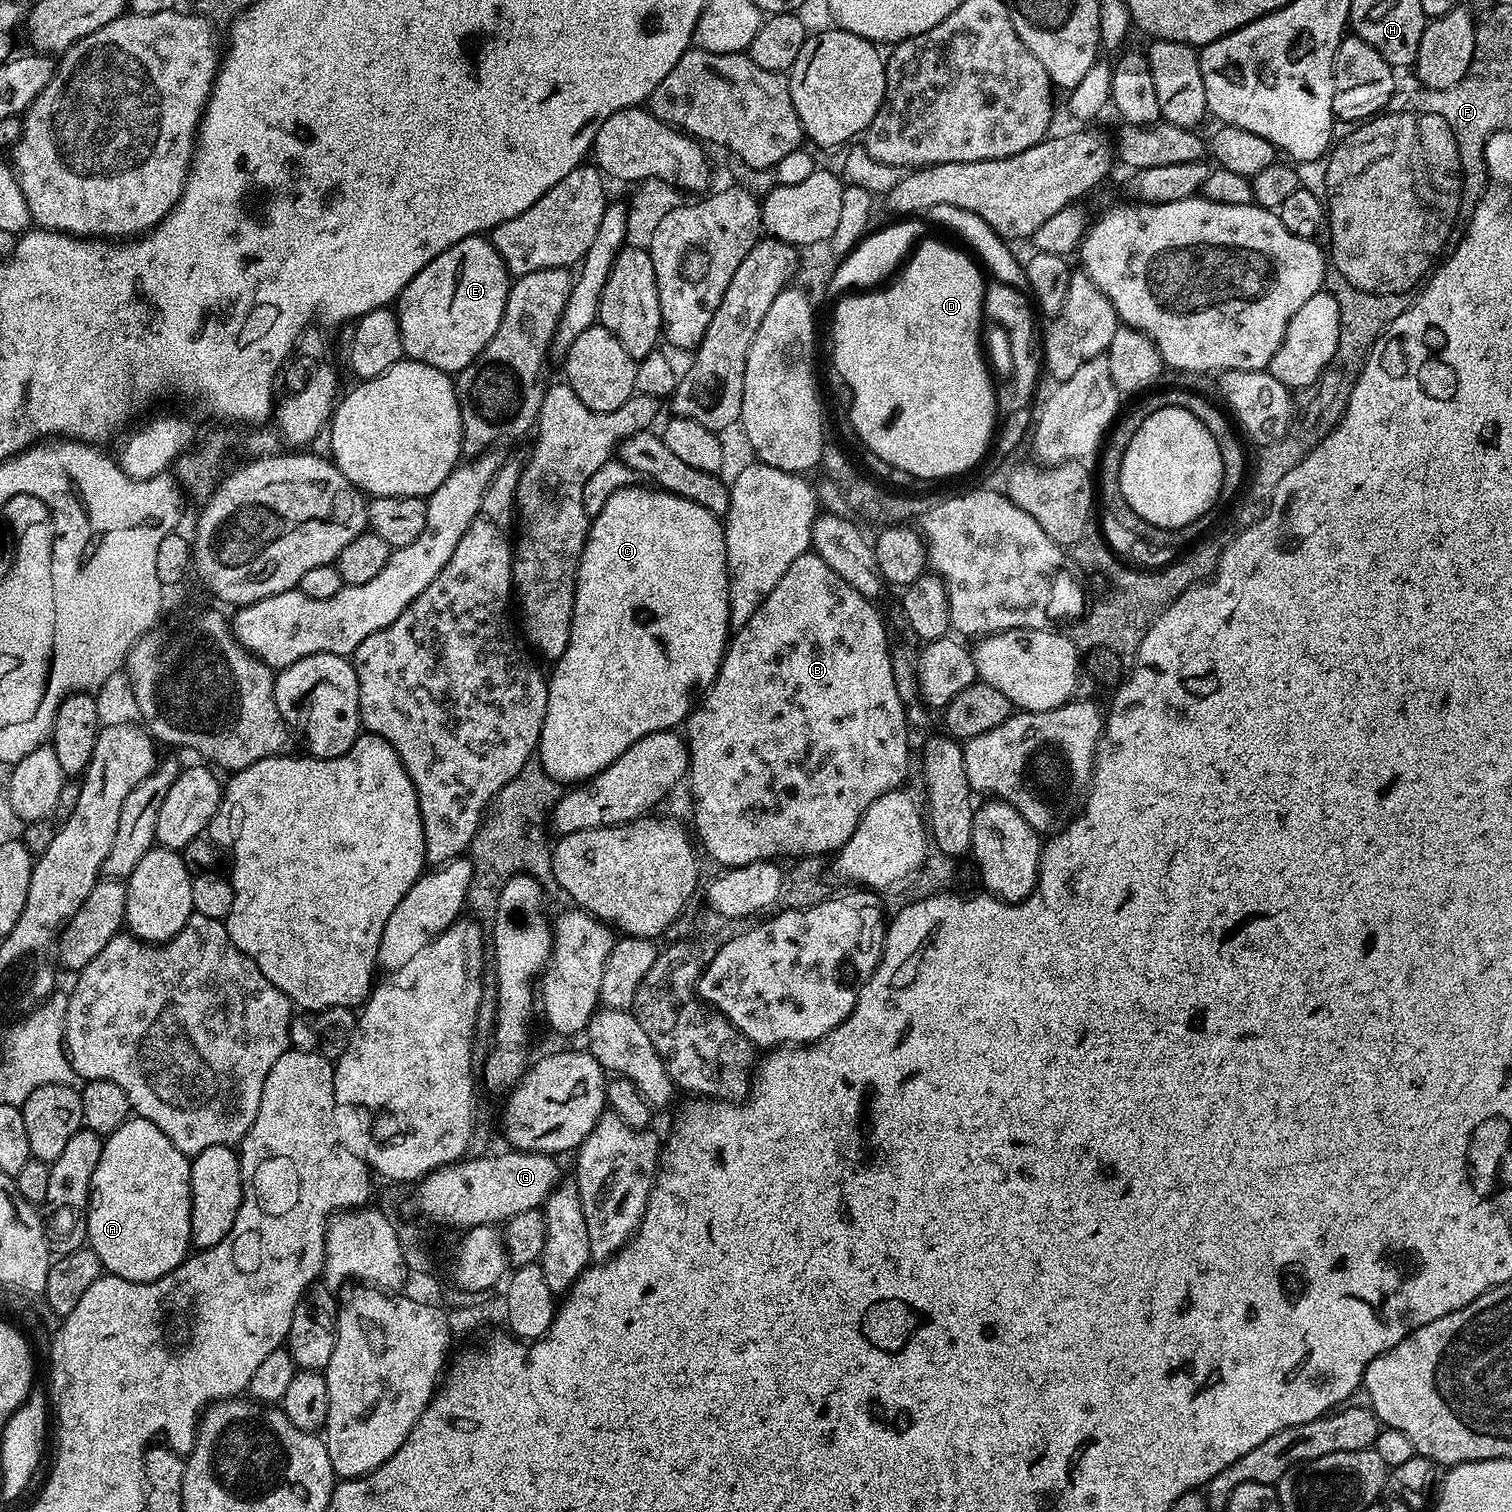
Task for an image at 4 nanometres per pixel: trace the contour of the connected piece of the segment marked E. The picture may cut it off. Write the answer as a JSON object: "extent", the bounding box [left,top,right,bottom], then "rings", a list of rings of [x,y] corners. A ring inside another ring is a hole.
{"extent":[394,235,510,374],"rings":[[[483,235],[462,238],[450,250],[442,250],[438,258],[434,258],[400,292],[394,304],[394,311],[400,323],[404,356],[409,360],[417,360],[426,366],[434,366],[449,374],[459,374],[494,338],[494,330],[502,322],[502,314],[506,310],[506,298],[510,287],[510,277],[498,250],[491,239]]]}

